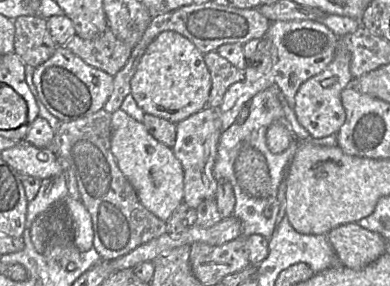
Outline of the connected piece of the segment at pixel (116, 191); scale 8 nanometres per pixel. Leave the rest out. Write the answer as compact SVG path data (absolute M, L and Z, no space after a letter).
M101 109L92 115L60 123L48 146L73 170L80 200L91 216L93 249L104 261L118 259L167 232L166 222L142 205L117 164L111 151L111 114Z

